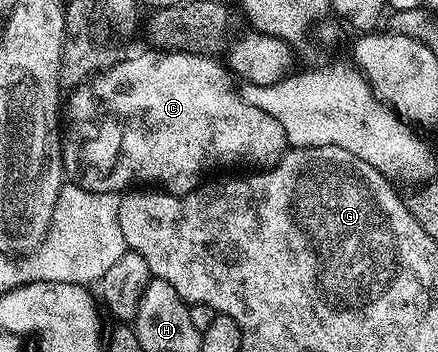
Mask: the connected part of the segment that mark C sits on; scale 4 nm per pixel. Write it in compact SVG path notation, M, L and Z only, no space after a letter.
M149 52L138 53L131 61L119 60L106 70L106 85L96 86L99 110L114 117L115 125L111 133L102 131L81 142L78 169L82 172L82 188L93 193L118 193L129 190L133 181L155 181L155 186L165 192L181 195L198 188L202 172L213 165L246 164L264 170L272 168L286 154L284 127L268 111L244 103L225 64L217 65L215 58L199 57L197 53Z

